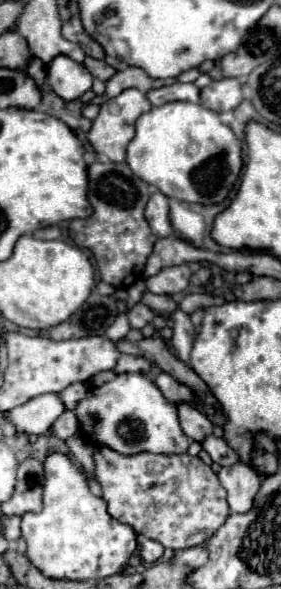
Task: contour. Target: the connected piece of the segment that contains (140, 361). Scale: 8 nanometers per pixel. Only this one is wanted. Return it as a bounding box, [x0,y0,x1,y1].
[115,355,151,375]

